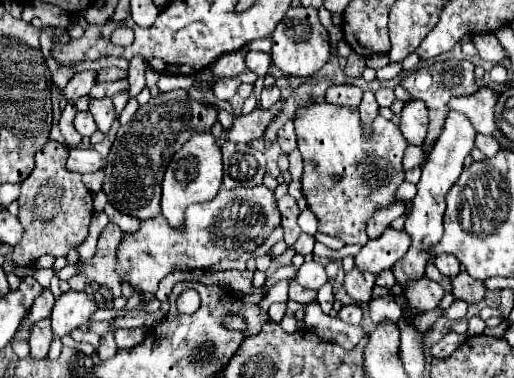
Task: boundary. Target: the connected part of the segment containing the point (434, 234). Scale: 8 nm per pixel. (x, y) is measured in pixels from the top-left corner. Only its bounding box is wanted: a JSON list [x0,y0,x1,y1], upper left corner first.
[392,112,476,288]

